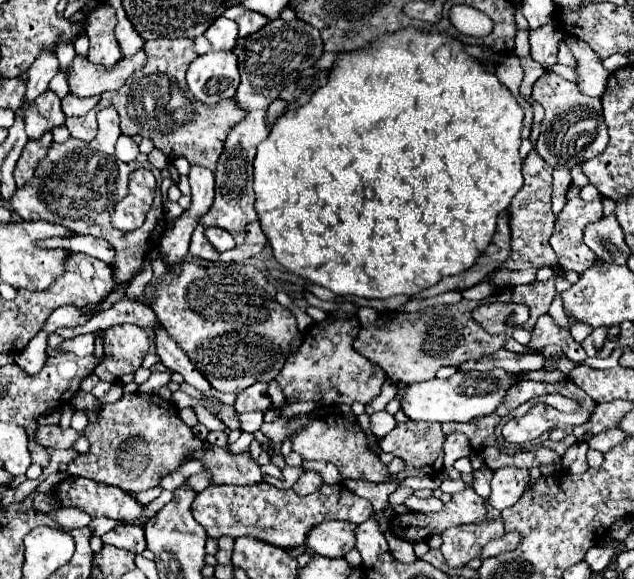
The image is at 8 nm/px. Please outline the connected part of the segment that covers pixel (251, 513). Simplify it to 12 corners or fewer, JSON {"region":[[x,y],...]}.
{"region":[[210,485],[192,513],[214,539],[248,535],[288,549],[336,519],[370,519],[344,485]]}

